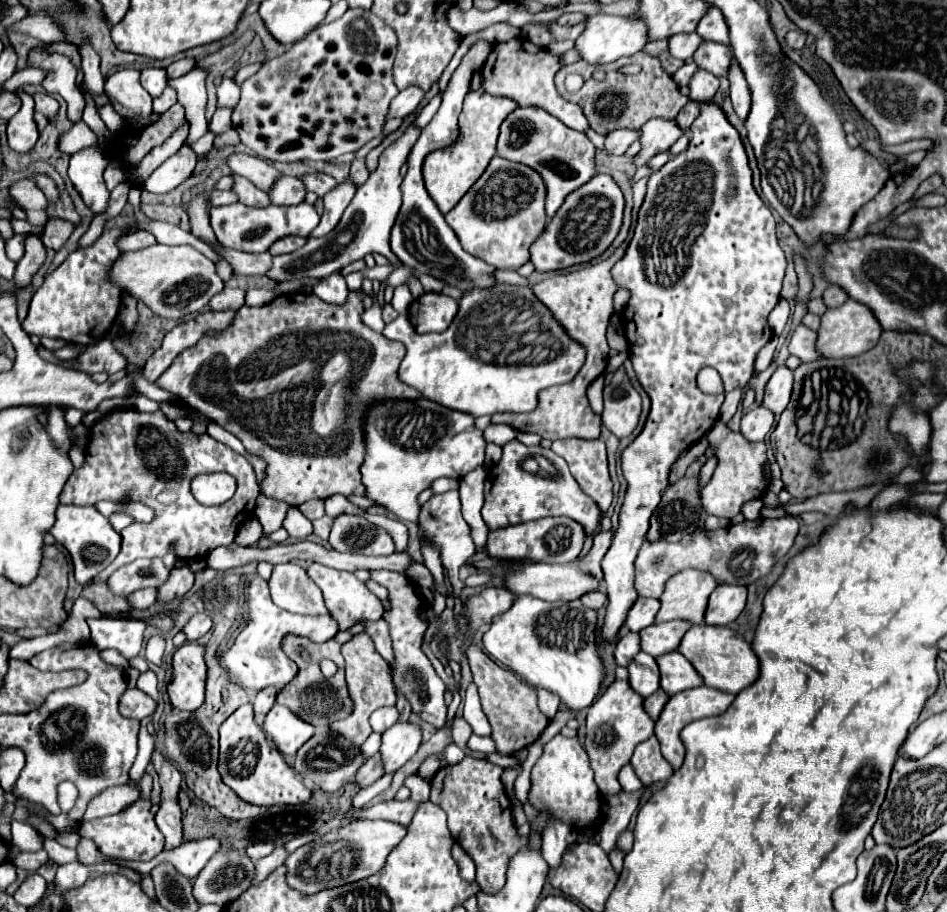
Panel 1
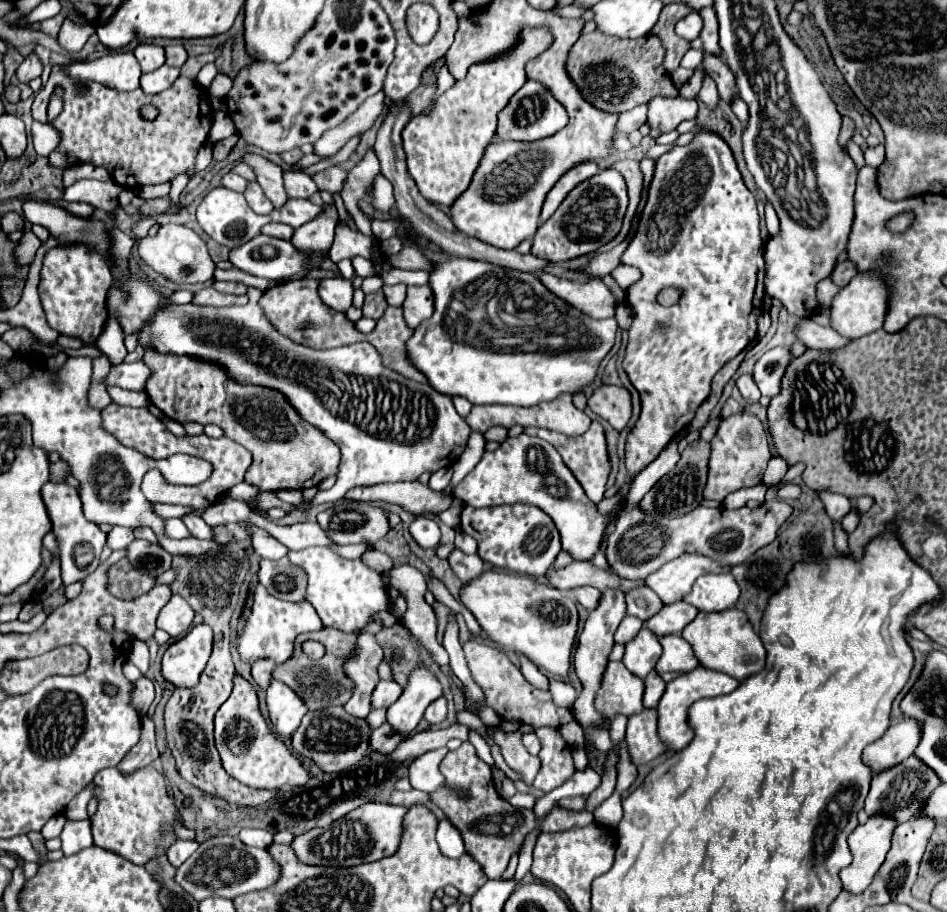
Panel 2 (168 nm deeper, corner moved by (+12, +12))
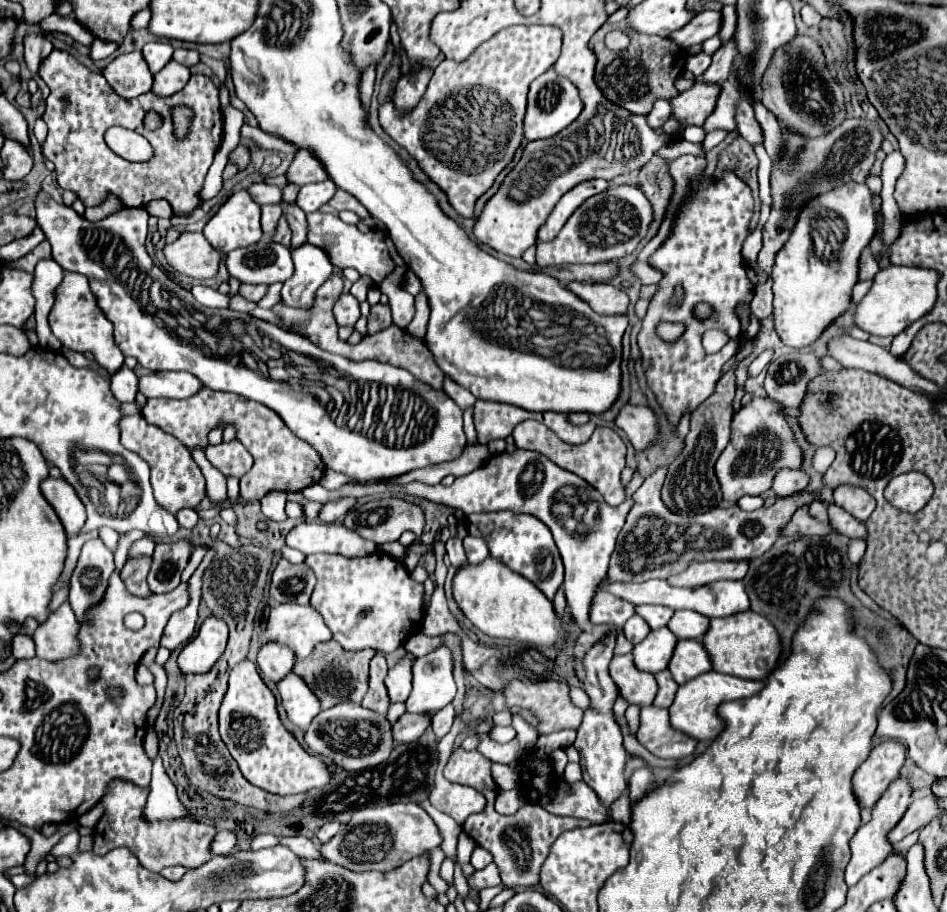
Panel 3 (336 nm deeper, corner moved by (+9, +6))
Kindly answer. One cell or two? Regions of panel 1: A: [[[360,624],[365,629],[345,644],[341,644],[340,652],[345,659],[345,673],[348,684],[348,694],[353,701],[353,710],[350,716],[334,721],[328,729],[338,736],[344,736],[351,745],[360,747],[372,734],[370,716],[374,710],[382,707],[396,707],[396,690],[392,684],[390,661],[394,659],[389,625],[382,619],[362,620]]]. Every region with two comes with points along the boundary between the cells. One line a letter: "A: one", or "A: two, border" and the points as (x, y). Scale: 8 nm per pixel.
A: two, border (364, 630), (372, 639), (374, 649), (388, 664)

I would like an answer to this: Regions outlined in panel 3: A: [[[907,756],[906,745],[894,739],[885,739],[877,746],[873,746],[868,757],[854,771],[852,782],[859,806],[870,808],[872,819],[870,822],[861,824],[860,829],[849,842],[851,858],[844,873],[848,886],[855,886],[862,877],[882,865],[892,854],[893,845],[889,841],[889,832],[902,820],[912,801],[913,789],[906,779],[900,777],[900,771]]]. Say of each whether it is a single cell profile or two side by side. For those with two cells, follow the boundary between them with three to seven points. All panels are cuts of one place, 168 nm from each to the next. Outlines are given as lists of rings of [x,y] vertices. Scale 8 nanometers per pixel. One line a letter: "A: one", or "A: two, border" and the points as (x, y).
A: two, border (900, 777), (879, 796), (871, 809)

